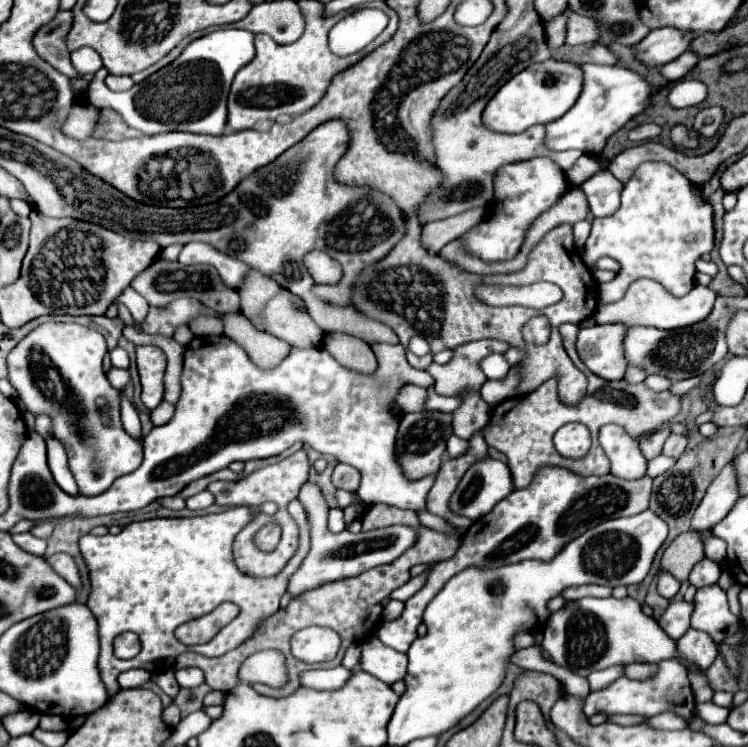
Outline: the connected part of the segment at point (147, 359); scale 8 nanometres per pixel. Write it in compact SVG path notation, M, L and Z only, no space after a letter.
M137 346L137 368L141 376L141 400L153 410L163 400L163 374L165 374L165 354L157 346Z

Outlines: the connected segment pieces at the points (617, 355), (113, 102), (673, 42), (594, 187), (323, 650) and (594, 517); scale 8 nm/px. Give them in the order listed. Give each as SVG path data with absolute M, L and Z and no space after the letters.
M605 324L581 328L577 338L579 358L597 376L605 380L621 380L627 370L627 360L623 354L623 334L627 326Z
M217 30L199 40L193 40L175 58L175 62L151 74L145 82L127 92L111 92L103 80L109 74L101 68L89 84L85 98L95 108L113 108L123 120L147 136L163 132L195 132L195 134L223 134L227 124L227 96L237 70L249 64L255 56L253 34L249 30Z
M665 26L651 30L635 48L647 66L663 66L679 58L689 48L691 38L695 38L695 34L683 34L683 30L671 30Z
M597 172L591 176L581 190L587 196L587 201L591 214L595 218L614 214L620 206L620 196L623 184L609 172Z
M303 628L291 638L291 652L303 662L327 662L333 660L339 650L339 634L329 628Z
M557 466L541 468L527 488L511 492L507 498L495 504L495 508L487 516L475 520L467 528L463 546L457 550L457 554L445 562L437 562L435 566L431 566L423 588L405 602L405 610L397 620L383 622L379 626L377 638L383 644L395 648L397 652L407 652L411 642L417 638L417 626L423 622L425 606L455 574L469 566L497 568L503 564L513 564L531 558L551 560L567 542L581 536L591 526L597 526L599 522L611 518L633 516L647 510L651 482L653 480L649 476L629 482L613 474L583 478Z

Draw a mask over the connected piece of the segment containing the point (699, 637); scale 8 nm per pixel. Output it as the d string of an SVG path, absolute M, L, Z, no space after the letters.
M689 628L683 638L677 640L679 658L683 658L685 666L695 666L699 670L707 670L717 658L717 644L709 634Z

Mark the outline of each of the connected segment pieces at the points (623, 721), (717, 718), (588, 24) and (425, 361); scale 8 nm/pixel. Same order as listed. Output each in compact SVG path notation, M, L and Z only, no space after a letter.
M612 715L608 717L608 721L619 724L621 726L639 724L644 722L645 720L645 717L639 715Z
M705 702L705 704L697 704L697 714L707 724L723 724L729 716L729 708L721 708L711 702Z
M567 10L569 16L569 28L567 28L567 38L565 46L575 46L575 44L597 44L599 42L599 24L593 18L579 16L571 10Z
M407 348L407 362L409 362L413 368L417 368L417 370L427 370L427 366L433 362L433 358L431 358L431 356L433 356L433 354L417 358L417 356L415 356L415 354L411 354L411 352L409 352L409 348Z

